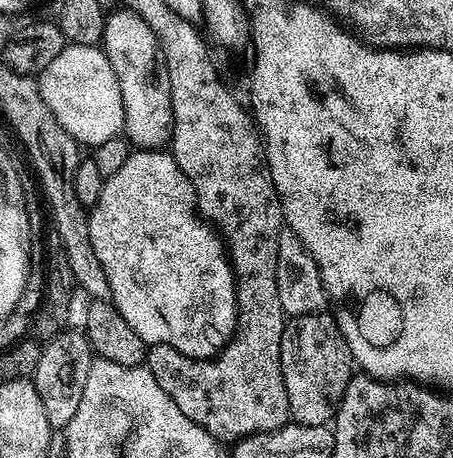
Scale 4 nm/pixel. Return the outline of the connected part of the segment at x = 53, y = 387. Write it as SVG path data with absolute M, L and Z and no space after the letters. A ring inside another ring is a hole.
M67 329L43 346L40 365L36 365L32 382L36 393L40 393L40 401L51 428L65 429L68 421L76 417L80 409L80 397L84 397L84 385L88 382L91 362L90 342L81 330Z

